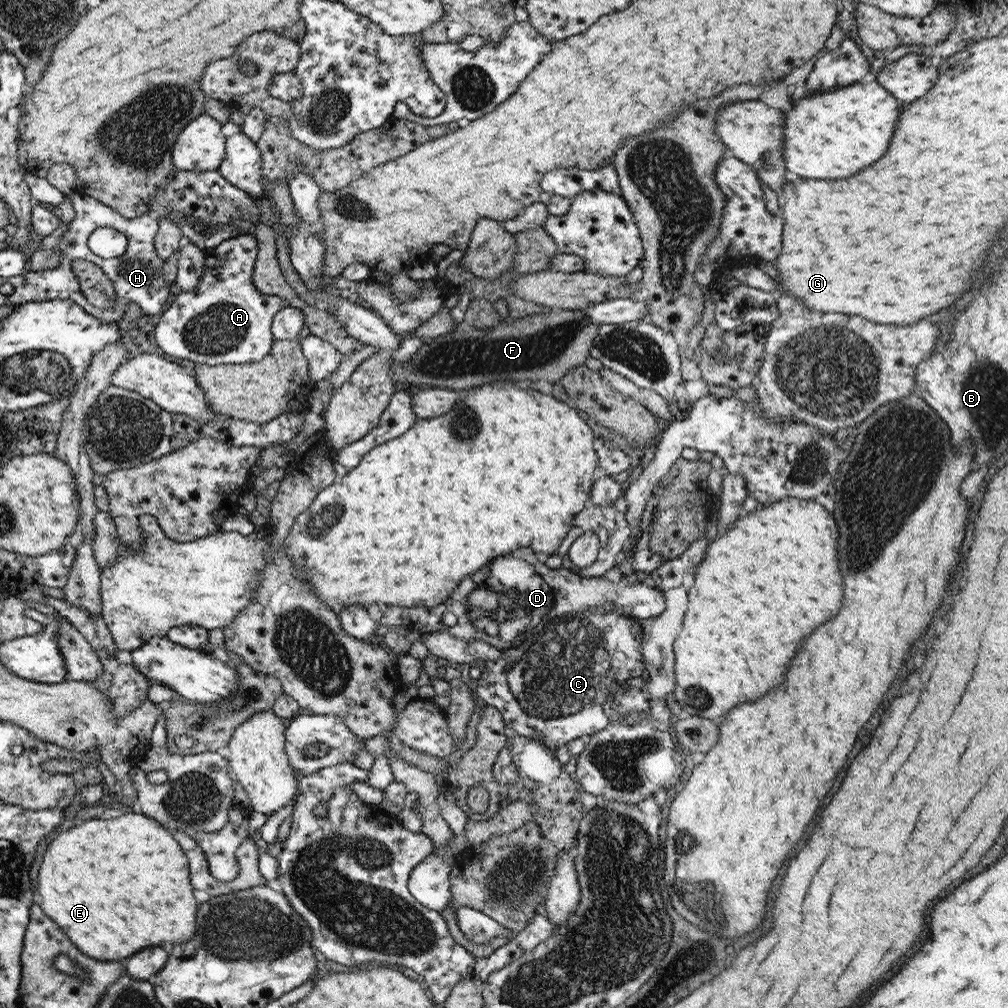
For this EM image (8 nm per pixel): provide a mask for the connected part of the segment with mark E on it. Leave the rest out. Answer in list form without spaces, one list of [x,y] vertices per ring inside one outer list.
[[[139,810],[88,819],[78,828],[60,832],[44,852],[38,870],[42,910],[72,940],[72,944],[94,960],[122,960],[146,946],[164,942],[186,942],[196,930],[196,900],[190,886],[189,862],[170,832]]]

